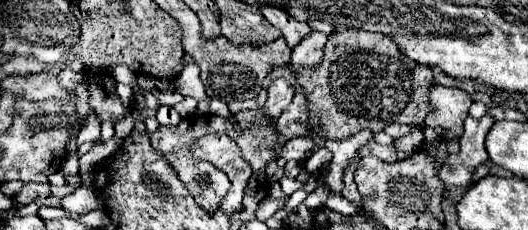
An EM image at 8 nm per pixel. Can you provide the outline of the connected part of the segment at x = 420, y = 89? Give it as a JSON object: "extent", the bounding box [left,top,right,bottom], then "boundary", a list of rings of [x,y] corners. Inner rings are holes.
{"extent":[295,30,433,140],"boundary":[[[335,30],[325,48],[323,48],[323,62],[315,68],[295,68],[295,78],[297,82],[301,84],[303,88],[303,94],[307,98],[307,108],[309,108],[309,126],[313,132],[321,134],[323,138],[329,138],[329,140],[345,140],[361,130],[371,130],[371,132],[381,132],[385,126],[393,124],[393,122],[399,122],[399,124],[415,124],[415,126],[423,126],[423,120],[425,120],[425,114],[431,110],[431,102],[429,102],[429,88],[433,86],[433,70],[427,68],[427,66],[421,66],[413,60],[409,60],[407,56],[403,56],[399,50],[397,50],[397,44],[391,40],[391,36],[383,36],[381,32],[363,32],[363,30]]]}

